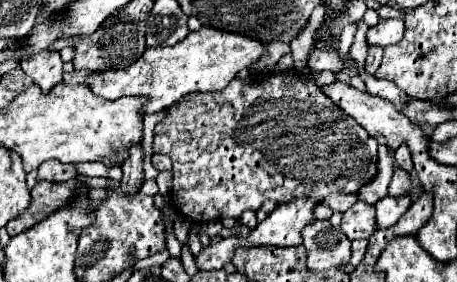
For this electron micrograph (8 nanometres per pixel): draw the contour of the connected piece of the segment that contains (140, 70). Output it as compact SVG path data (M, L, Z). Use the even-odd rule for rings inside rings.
M204 26L198 32L190 32L186 40L178 42L176 46L148 48L142 58L130 68L90 74L86 86L106 100L116 100L122 96L146 96L148 102L146 108L142 108L142 114L152 114L168 108L186 94L214 92L226 88L228 82L236 78L242 68L248 68L260 58L264 48L266 44L258 40Z

